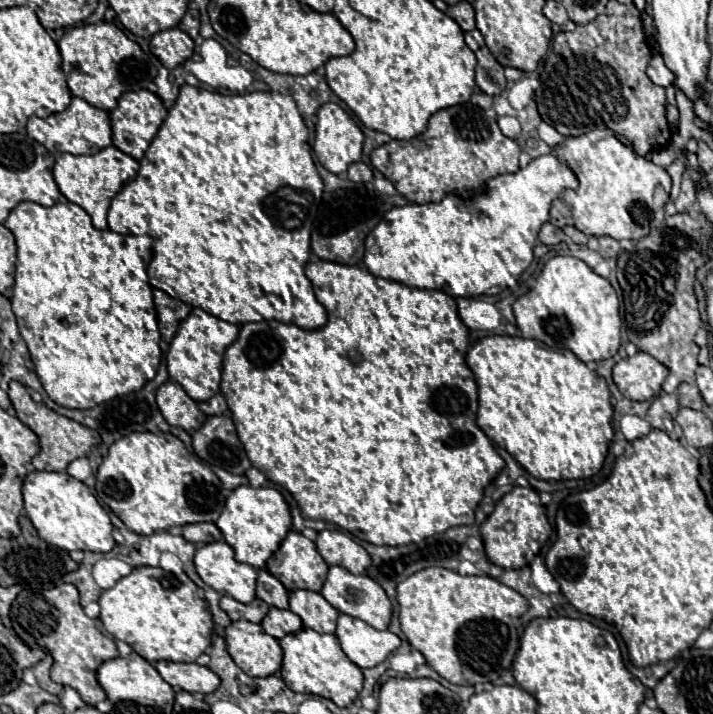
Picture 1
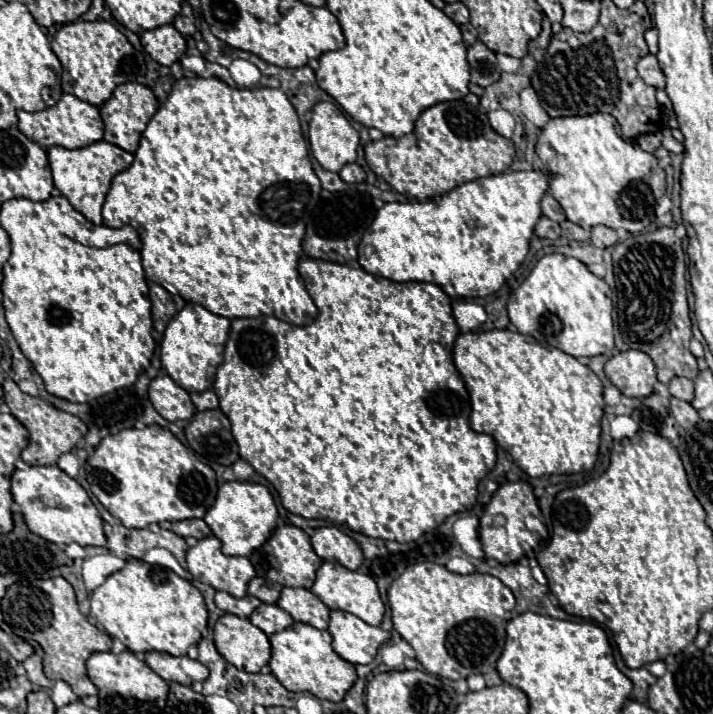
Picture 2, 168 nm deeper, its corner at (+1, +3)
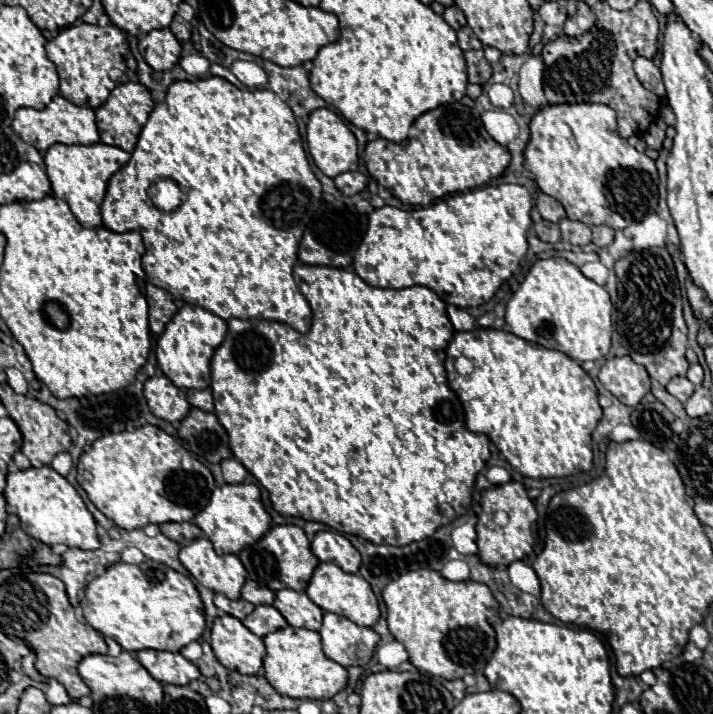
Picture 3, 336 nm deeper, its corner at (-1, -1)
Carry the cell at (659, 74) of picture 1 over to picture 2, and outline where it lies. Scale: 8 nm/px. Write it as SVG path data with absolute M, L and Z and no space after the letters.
M647 54L637 62L637 72L645 84L653 88L665 88L665 74L661 72L657 58L653 54Z

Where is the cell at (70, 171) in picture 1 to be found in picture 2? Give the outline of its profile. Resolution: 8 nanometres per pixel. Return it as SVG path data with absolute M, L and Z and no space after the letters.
M105 140L93 142L91 146L77 148L77 150L51 146L47 150L47 158L49 158L55 188L71 202L71 206L77 212L81 212L93 224L101 224L101 206L105 202L113 176L117 172L125 170L133 162L133 154L129 154L129 152L121 150L119 146L109 144Z

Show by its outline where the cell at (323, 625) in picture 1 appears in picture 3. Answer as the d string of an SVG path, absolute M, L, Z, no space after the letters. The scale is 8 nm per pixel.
M279 590L275 594L273 606L285 616L289 626L301 626L307 630L319 630L323 620L323 610L309 600L305 592Z

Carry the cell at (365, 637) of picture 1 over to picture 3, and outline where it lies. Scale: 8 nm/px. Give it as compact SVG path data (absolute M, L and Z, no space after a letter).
M331 612L323 614L323 626L319 634L323 638L323 652L345 668L365 668L381 640L373 628L357 626L355 622Z

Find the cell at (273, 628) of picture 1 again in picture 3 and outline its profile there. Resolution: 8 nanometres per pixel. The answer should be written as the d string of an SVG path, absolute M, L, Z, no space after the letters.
M257 606L243 624L257 636L267 636L275 630L281 630L287 626L287 620L281 616L281 612L275 606Z

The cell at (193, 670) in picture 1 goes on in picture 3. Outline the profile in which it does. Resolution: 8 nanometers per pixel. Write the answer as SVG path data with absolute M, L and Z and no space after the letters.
M141 650L137 652L137 660L147 668L147 672L165 684L187 686L191 680L199 678L199 668L183 658L181 654L173 652L159 652L159 650Z

